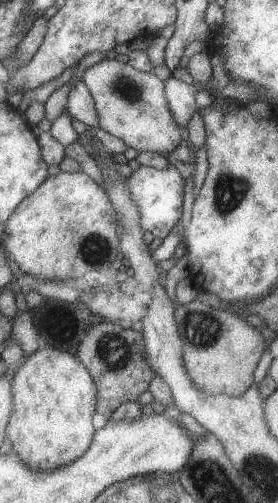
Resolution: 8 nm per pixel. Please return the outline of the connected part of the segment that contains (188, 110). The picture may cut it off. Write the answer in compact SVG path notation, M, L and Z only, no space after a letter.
M172 76L168 77L164 84L168 106L178 126L187 128L190 120L193 119L195 112L198 110L196 106L198 88Z

